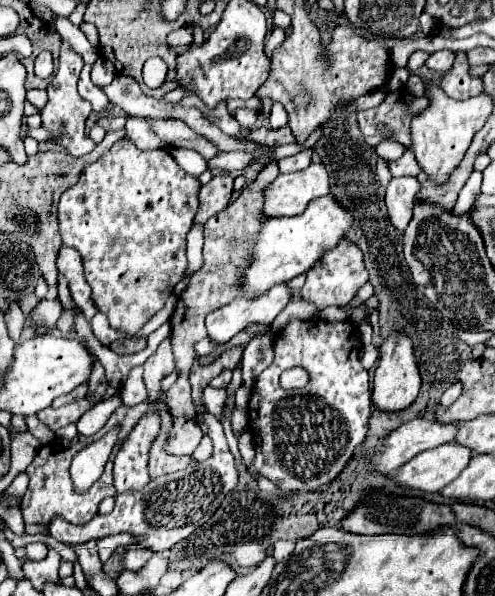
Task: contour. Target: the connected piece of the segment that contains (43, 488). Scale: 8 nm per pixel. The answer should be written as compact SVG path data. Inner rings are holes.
M77 434L75 438L71 440L65 440L65 438L53 438L51 442L47 442L45 446L39 448L37 456L33 458L33 462L27 466L27 474L29 474L29 488L23 496L23 502L21 502L21 510L23 510L23 520L25 524L49 524L53 516L63 516L67 518L69 522L75 522L75 524L83 524L83 522L89 522L95 514L97 514L97 506L103 498L107 496L115 496L116 490L113 485L113 462L119 448L113 448L111 452L111 458L105 466L105 472L103 476L83 494L77 494L75 488L73 488L73 482L71 482L71 476L69 476L69 466L71 466L71 460L73 456L85 446L89 444L89 438L83 438L81 434Z

